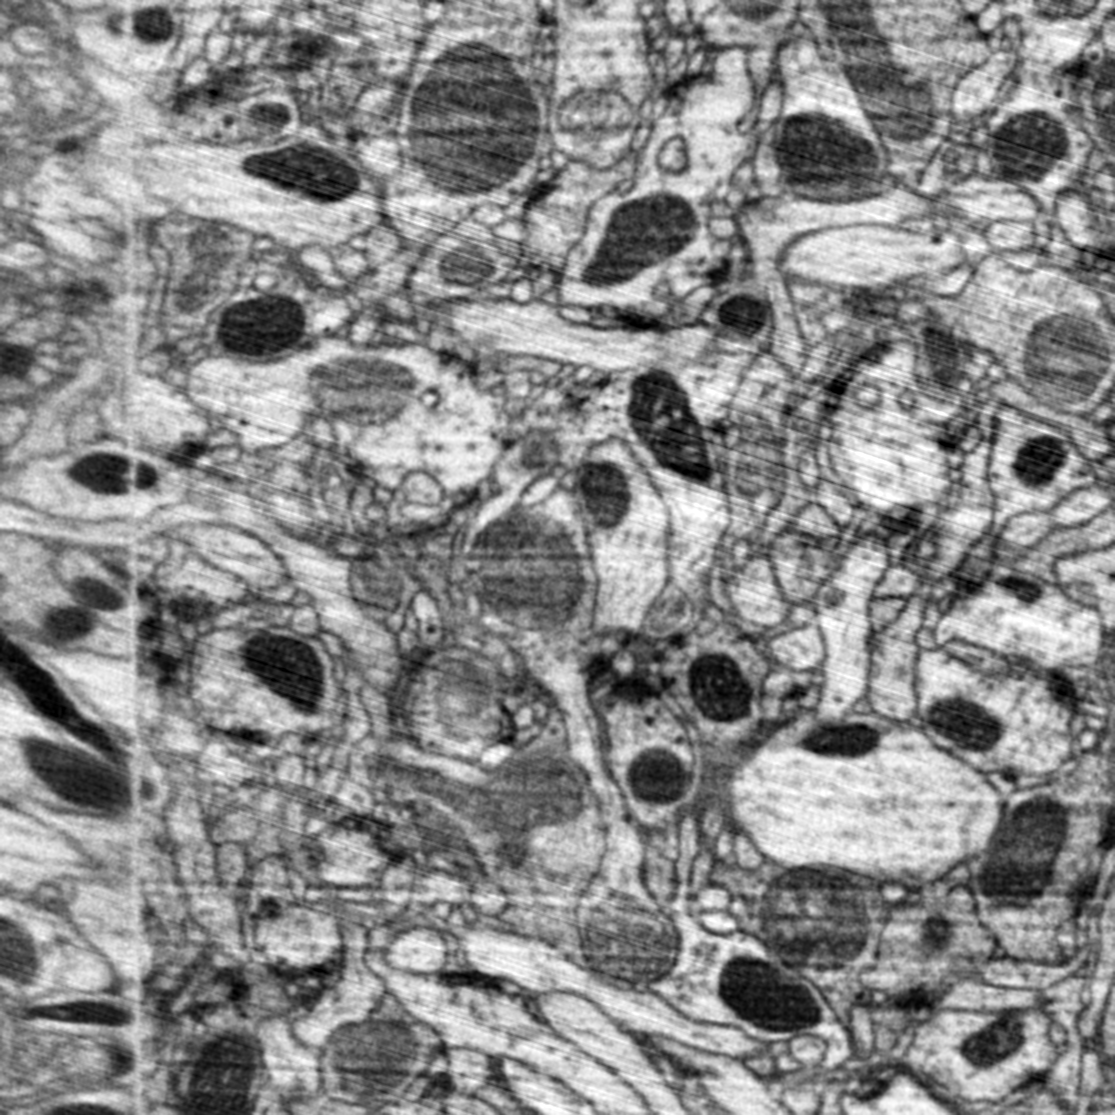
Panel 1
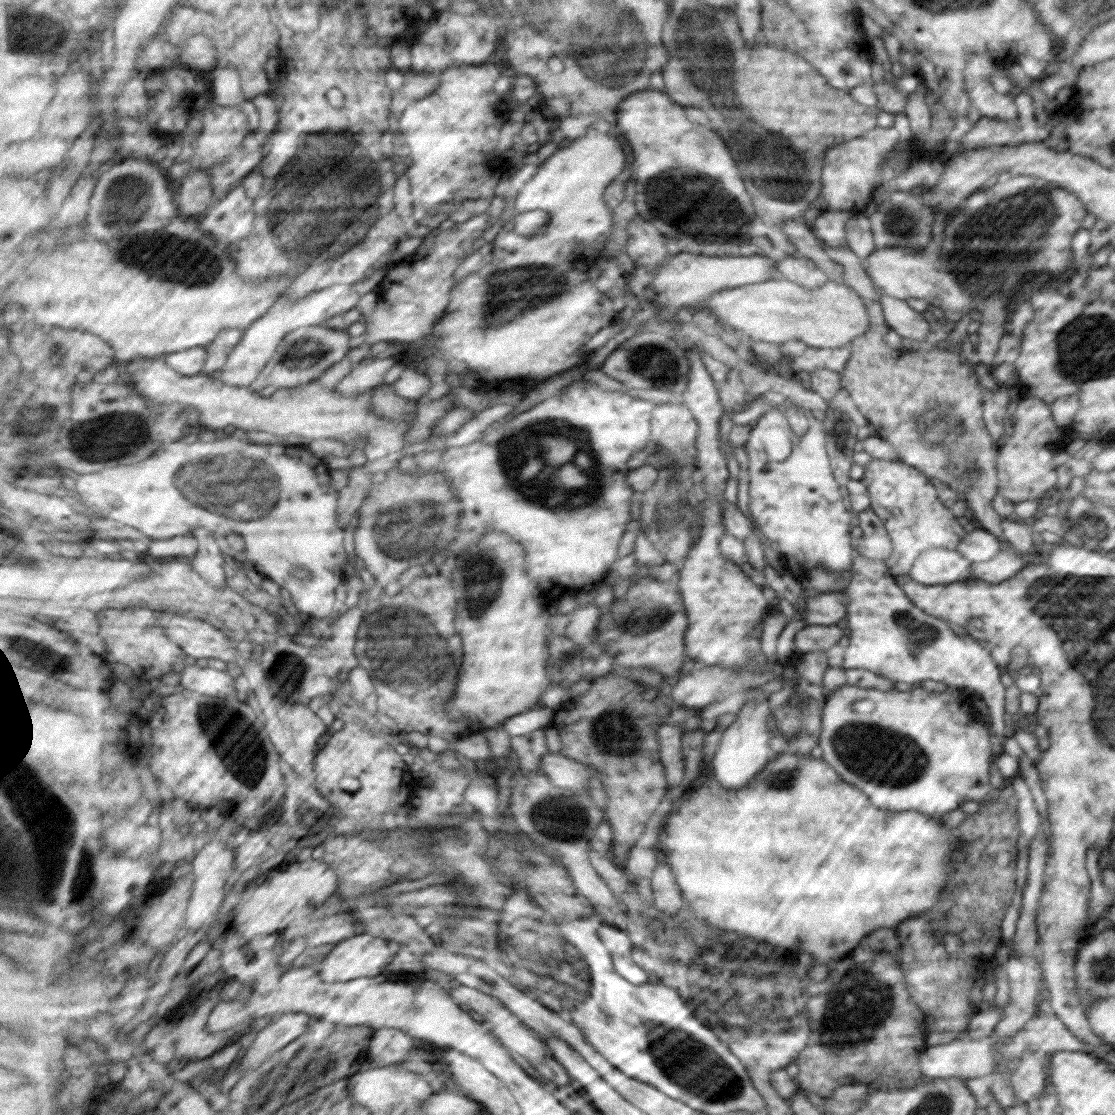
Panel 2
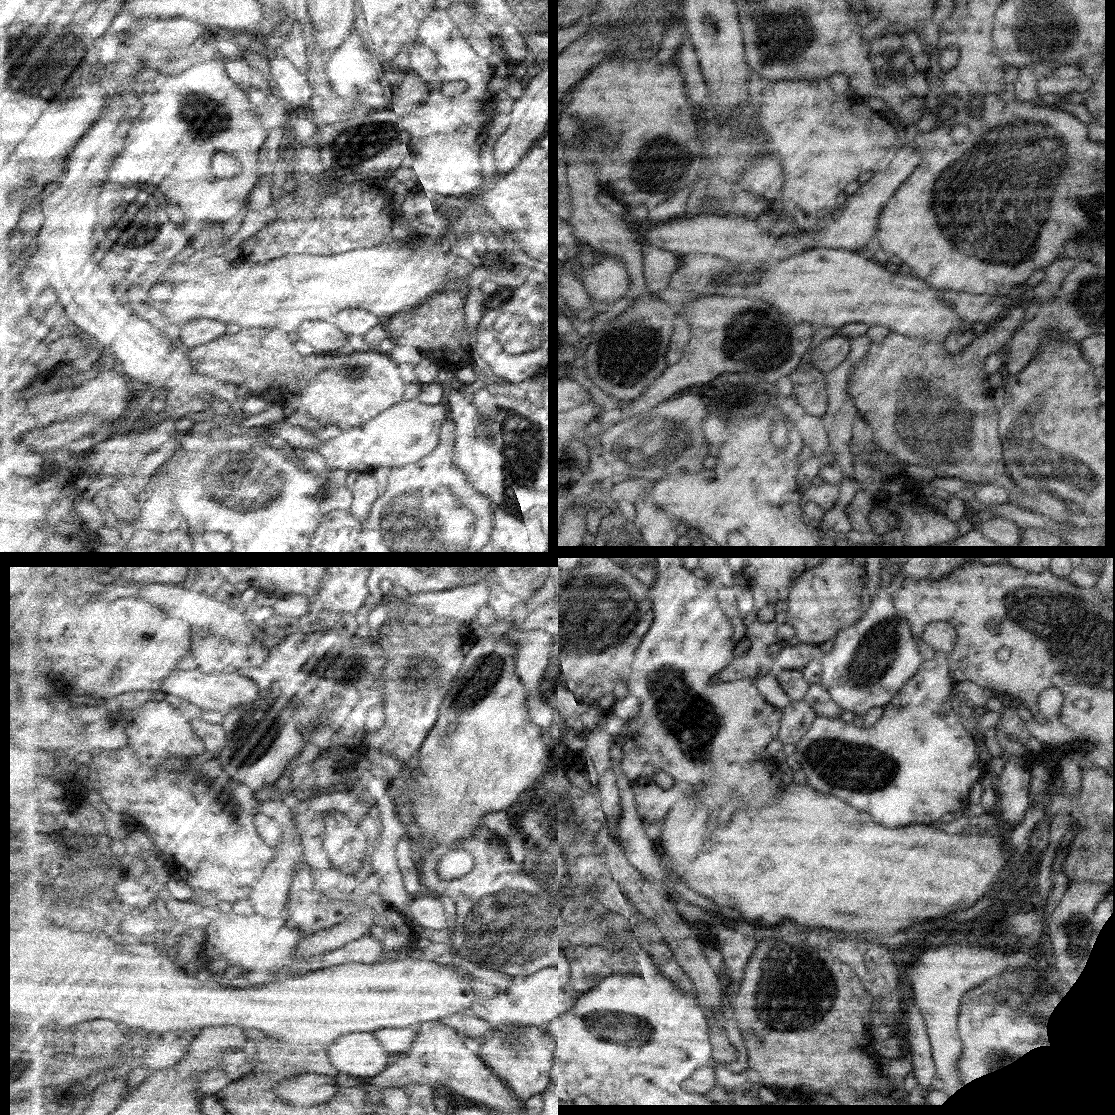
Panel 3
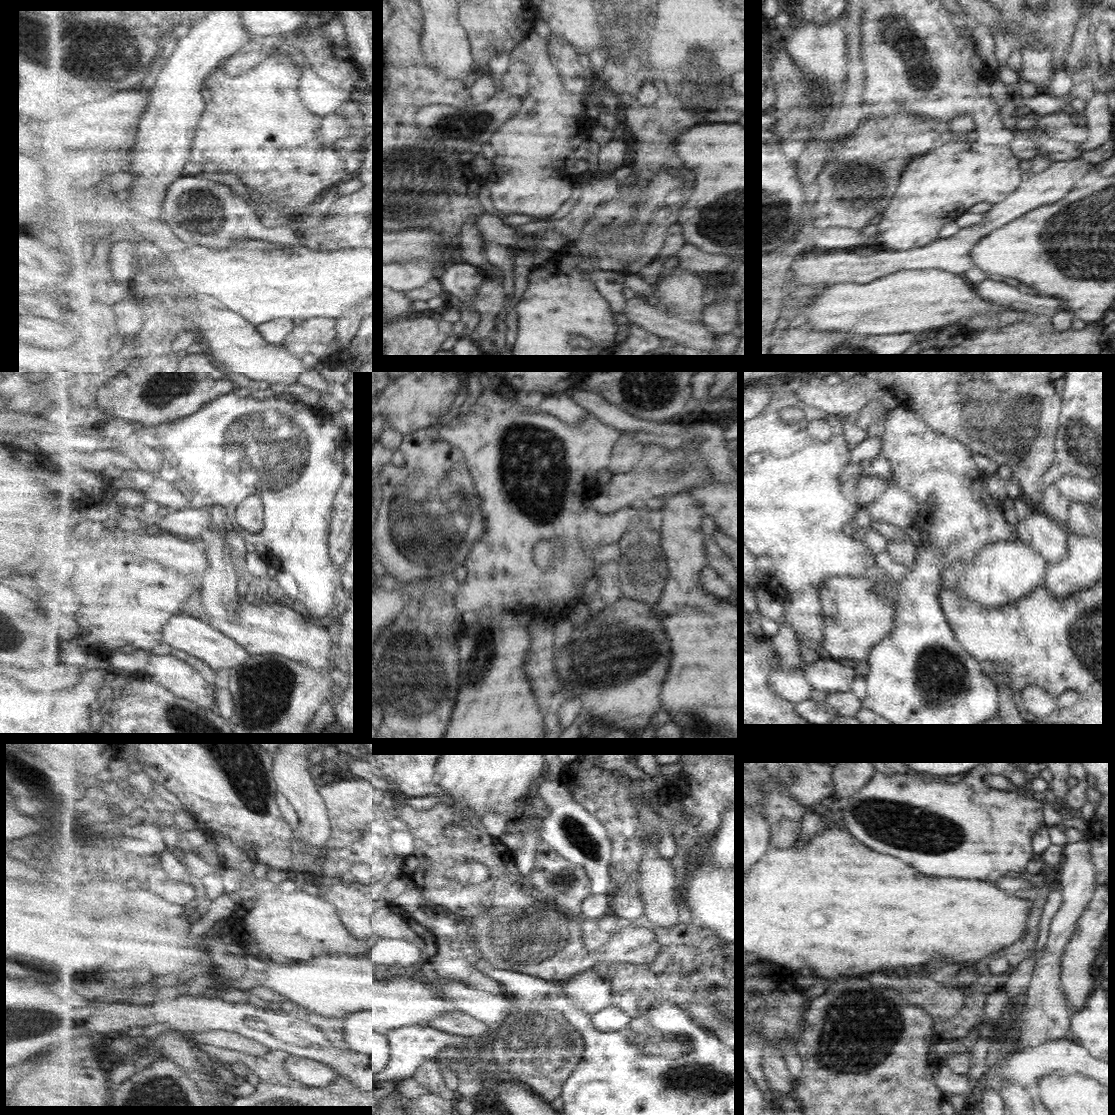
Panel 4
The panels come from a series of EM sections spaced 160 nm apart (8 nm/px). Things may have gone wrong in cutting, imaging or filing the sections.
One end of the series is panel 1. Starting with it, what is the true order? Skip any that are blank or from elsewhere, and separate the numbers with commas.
1, 2, 4, 3

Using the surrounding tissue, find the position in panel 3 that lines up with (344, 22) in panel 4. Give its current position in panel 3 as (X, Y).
(258, 20)

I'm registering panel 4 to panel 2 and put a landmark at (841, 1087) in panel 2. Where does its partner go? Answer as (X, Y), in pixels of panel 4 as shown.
(847, 1099)

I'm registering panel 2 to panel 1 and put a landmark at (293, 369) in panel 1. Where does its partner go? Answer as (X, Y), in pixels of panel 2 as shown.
(158, 473)

